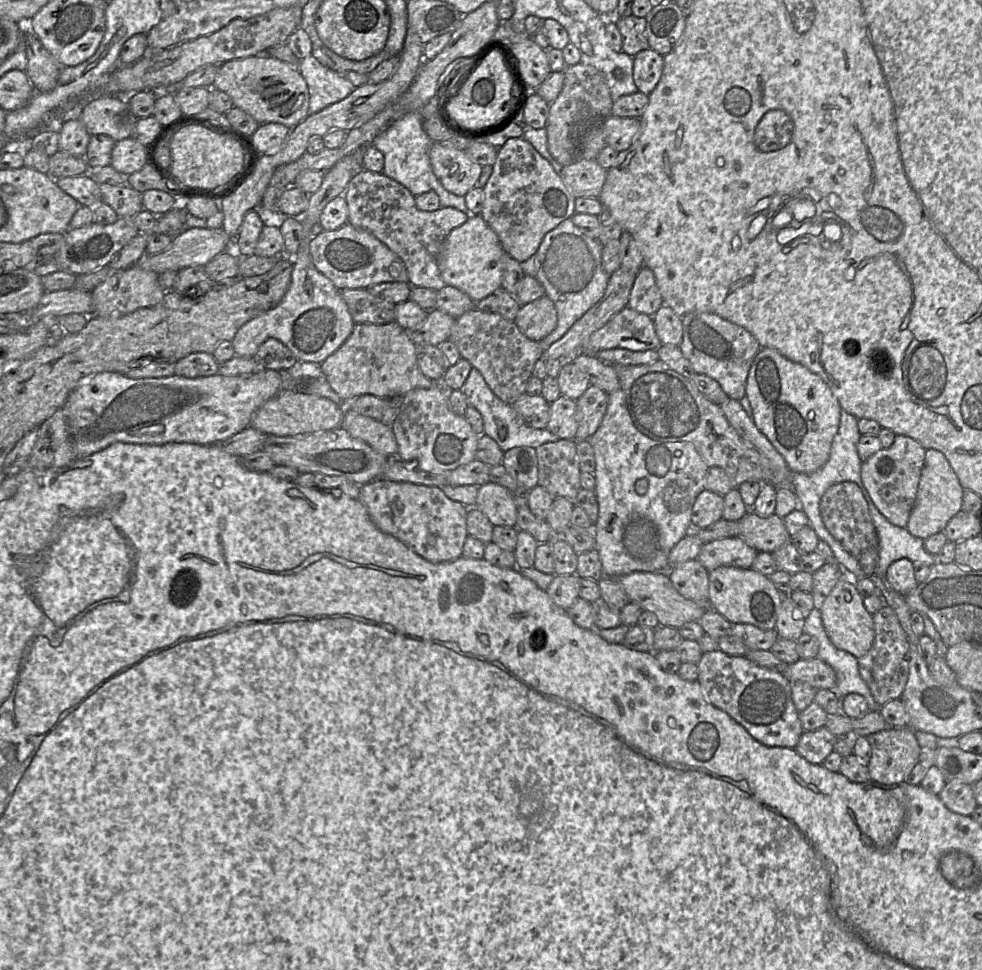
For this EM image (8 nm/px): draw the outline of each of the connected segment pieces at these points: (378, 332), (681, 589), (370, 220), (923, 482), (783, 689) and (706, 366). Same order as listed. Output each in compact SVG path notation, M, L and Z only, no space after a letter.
M395 321L387 324L356 323L346 341L321 364L318 373L342 400L371 394L404 396L415 388L428 389L438 382L425 377L417 364L418 346Z
M698 559L672 566L668 573L673 586L682 596L699 604L708 604L710 572Z
M367 169L357 173L340 195L345 197L348 205L348 223L370 232L397 254L405 263L411 286L438 291L446 285L440 276L437 257L446 237L468 220L468 214L452 207L419 210L415 196L407 188L382 172Z
M936 449L926 450L916 499L906 529L923 540L942 532L948 522L962 510L963 492L958 477L943 453Z
M720 650L704 653L697 665L697 681L709 703L725 711L761 744L769 747L796 747L803 729L792 699L792 683L781 672L761 667L745 656L729 655Z
M691 312L682 318L683 338L679 345L694 371L715 379L729 398L740 400L746 394L746 382L752 362L762 348L744 327L717 314Z

